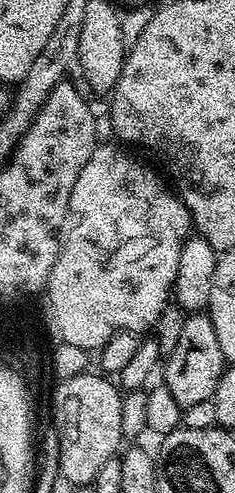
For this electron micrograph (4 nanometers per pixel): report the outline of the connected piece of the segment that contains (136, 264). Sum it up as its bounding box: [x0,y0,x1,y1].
[47,144,191,350]

